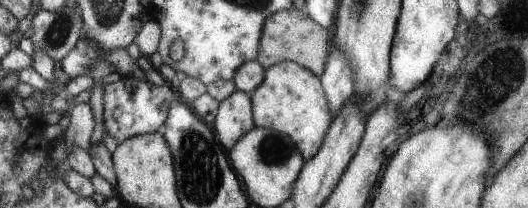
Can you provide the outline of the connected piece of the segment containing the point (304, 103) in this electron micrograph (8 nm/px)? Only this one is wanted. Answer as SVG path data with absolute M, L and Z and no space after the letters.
M277 62L265 70L262 84L251 94L255 127L269 128L288 135L296 142L306 161L321 151L324 139L335 119L330 110L324 87L319 77L301 64Z

